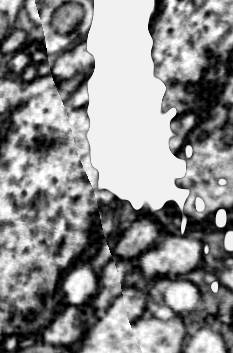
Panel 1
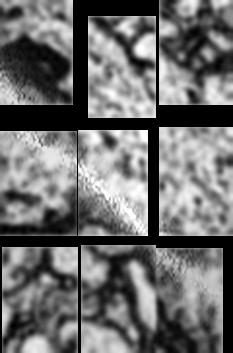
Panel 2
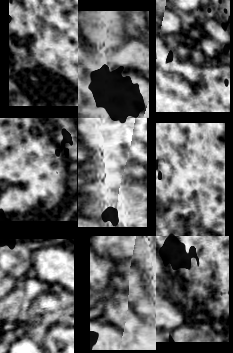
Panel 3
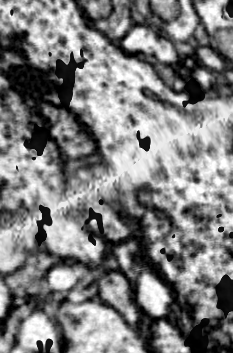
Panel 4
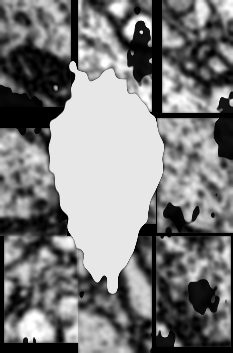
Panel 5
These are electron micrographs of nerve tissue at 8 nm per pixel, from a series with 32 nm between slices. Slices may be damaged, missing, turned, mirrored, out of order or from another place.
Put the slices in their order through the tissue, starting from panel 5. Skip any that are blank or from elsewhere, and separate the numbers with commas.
5, 2, 3, 4, 1

